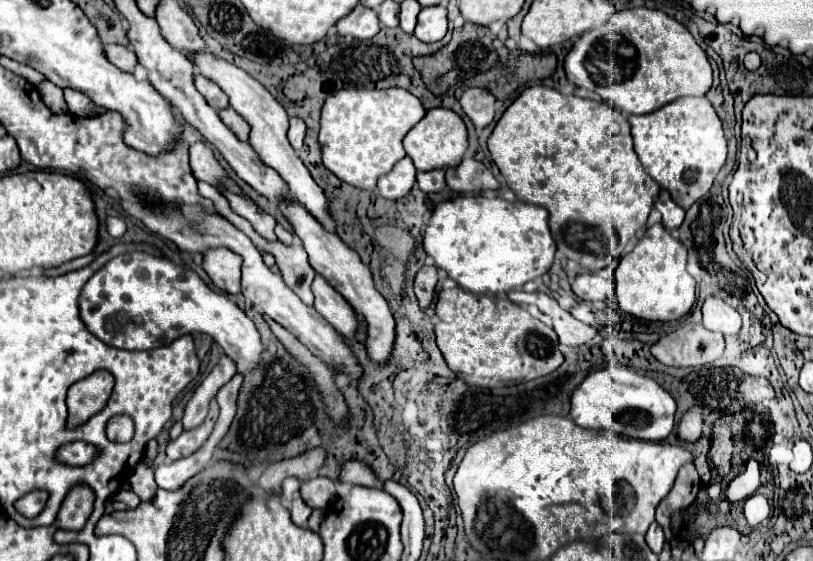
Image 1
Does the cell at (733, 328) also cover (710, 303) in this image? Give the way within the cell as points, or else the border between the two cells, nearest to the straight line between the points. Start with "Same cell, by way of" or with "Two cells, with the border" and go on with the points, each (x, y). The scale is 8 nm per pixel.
Same cell, by way of (722, 316)

